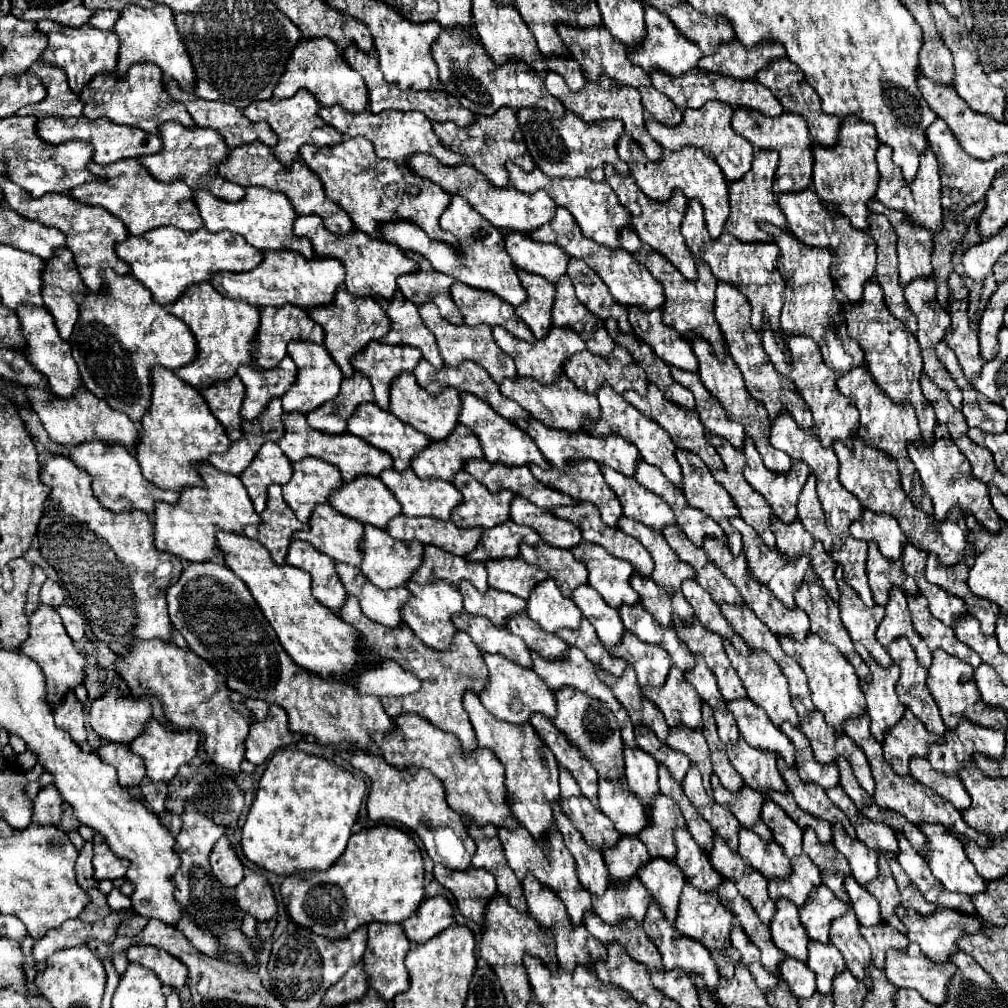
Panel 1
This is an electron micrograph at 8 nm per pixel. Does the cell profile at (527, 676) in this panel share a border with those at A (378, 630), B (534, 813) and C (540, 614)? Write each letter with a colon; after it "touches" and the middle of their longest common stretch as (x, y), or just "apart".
A: touches (488, 673)
B: touches (497, 716)
C: apart

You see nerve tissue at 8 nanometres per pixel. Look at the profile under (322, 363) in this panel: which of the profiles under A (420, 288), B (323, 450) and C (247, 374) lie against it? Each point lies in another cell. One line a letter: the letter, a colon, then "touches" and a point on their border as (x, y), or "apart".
A: apart
B: touches (295, 411)
C: touches (296, 375)

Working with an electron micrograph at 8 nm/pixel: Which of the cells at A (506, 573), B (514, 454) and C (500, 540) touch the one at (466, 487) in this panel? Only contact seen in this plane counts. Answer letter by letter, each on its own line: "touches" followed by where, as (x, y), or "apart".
A: apart
B: apart
C: touches (497, 524)

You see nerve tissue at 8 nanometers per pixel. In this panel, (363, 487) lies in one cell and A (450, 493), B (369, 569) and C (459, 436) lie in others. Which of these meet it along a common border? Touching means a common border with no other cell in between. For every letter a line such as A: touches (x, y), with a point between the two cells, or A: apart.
A: touches (393, 493)
B: touches (374, 527)
C: apart

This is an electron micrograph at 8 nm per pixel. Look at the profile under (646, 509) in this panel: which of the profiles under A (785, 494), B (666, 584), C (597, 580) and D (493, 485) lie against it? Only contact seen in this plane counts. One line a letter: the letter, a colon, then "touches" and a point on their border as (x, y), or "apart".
A: apart
B: touches (642, 523)
C: apart
D: apart

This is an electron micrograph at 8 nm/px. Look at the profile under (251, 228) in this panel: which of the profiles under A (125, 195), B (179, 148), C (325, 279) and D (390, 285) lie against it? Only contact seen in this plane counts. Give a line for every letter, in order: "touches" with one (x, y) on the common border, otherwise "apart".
A: touches (198, 209)
B: touches (202, 189)
C: touches (293, 251)
D: touches (303, 236)

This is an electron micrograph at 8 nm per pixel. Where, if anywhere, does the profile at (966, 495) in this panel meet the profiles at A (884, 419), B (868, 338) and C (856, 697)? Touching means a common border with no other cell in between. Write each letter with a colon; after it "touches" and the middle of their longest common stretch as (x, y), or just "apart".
A: touches (919, 476)
B: touches (934, 438)
C: apart

